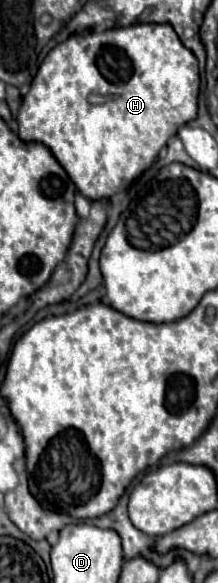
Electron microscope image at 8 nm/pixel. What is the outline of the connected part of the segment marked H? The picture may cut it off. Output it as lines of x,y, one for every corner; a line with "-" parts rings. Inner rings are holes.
142,23
142,25
114,27
114,29
106,29
106,31
100,31
100,33
94,33
94,31
74,33
64,43
58,43
46,55
42,65
38,67
38,73
32,81
32,87
30,87
28,95
24,95
22,107
18,111
18,125
20,125
18,135
20,135
22,141
36,141
36,143
42,143
44,147
48,147
50,153
56,157
56,161
66,169
70,179
76,183
76,187
82,195
86,195
88,199
108,199
114,193
118,193
120,189
124,189
132,179
136,179
156,159
160,149
166,145
166,141
170,137
176,135
180,125
184,125
184,123
188,123
196,117
198,85
200,85
198,59
194,57
194,53
188,47
182,45
176,31
166,23
162,23
162,25
160,23

